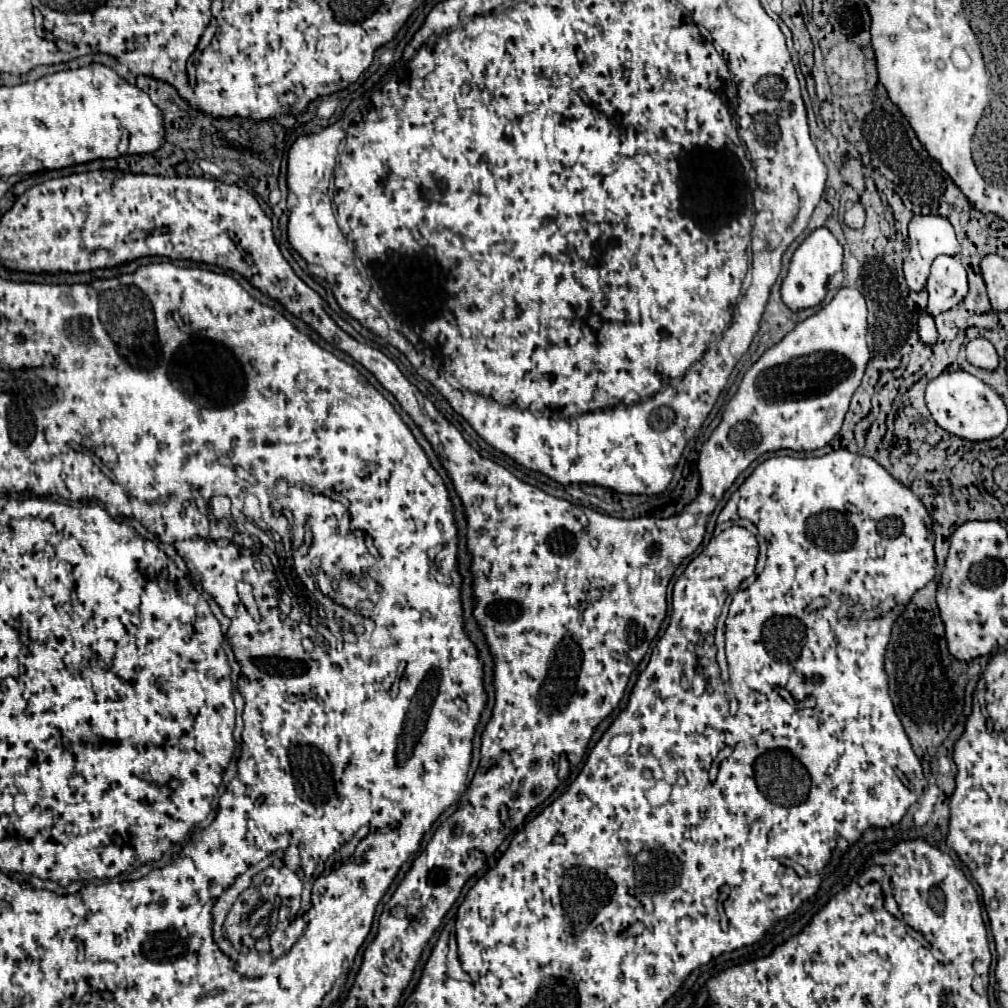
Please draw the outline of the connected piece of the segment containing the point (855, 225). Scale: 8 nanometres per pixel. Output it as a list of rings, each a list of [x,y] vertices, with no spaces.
[[[856,203],[850,211],[846,211],[844,223],[846,223],[850,229],[862,229],[862,227],[864,227],[864,207],[862,207],[860,203]]]

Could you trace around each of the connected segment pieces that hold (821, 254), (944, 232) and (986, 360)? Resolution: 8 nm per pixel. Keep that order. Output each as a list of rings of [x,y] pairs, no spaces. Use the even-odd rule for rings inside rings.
[[[826,227],[812,231],[794,251],[790,267],[788,267],[788,275],[782,281],[780,295],[782,295],[784,305],[792,311],[818,305],[826,297],[830,277],[838,271],[842,271],[842,245]]]
[[[914,217],[910,221],[910,251],[904,259],[904,275],[910,289],[924,289],[932,261],[938,255],[956,255],[960,243],[948,219]]]
[[[972,339],[966,345],[966,359],[980,369],[996,369],[998,367],[998,353],[988,339]]]

